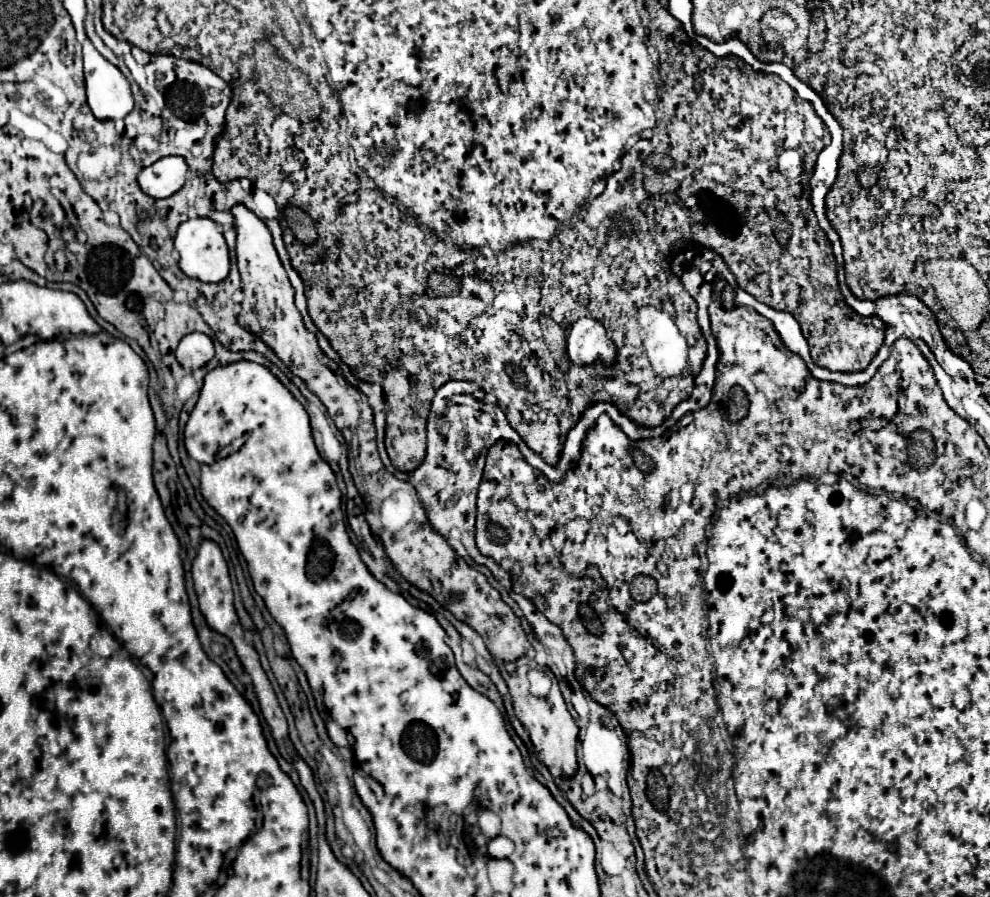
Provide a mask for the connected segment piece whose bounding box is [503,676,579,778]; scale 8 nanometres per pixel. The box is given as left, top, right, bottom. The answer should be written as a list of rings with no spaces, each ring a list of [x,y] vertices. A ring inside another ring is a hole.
[[[503,676],[503,680],[509,686],[511,698],[513,698],[513,708],[515,708],[515,716],[521,720],[521,724],[527,728],[529,738],[535,746],[537,758],[545,764],[545,766],[559,766],[563,776],[571,778],[577,770],[577,756],[575,756],[575,748],[577,748],[577,734],[579,728],[575,724],[575,720],[571,718],[565,700],[561,696],[559,688],[551,688],[547,698],[537,698],[529,692],[529,680],[521,680],[521,676]]]

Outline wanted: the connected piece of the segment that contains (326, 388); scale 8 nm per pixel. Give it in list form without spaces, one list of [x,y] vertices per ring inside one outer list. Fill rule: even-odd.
[[[235,206],[231,210],[235,218],[235,230],[237,230],[237,266],[241,272],[241,282],[243,282],[243,294],[245,300],[241,302],[241,312],[239,312],[239,324],[257,334],[287,366],[289,370],[299,376],[307,388],[325,404],[329,416],[333,418],[335,426],[343,434],[348,448],[349,472],[355,480],[357,490],[363,494],[365,504],[369,506],[369,522],[375,530],[375,534],[381,534],[379,526],[379,508],[381,502],[391,496],[395,490],[409,490],[413,496],[413,486],[409,482],[397,480],[393,474],[389,474],[377,454],[375,446],[375,424],[373,424],[373,410],[369,408],[369,400],[363,392],[359,392],[355,386],[345,382],[341,372],[331,364],[331,360],[321,352],[315,334],[311,334],[299,310],[293,304],[293,286],[287,278],[287,272],[277,256],[277,250],[271,240],[269,228],[259,220],[253,212],[249,212],[245,206]],[[377,480],[377,486],[373,488],[371,482]]]

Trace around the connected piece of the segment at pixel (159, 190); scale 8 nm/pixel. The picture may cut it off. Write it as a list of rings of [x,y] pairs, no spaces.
[[[165,156],[143,168],[139,174],[139,186],[151,198],[169,198],[185,184],[187,164],[181,156]]]

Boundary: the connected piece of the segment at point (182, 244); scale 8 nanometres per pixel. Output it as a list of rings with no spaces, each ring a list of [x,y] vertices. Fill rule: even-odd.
[[[189,218],[175,234],[175,250],[179,252],[179,268],[201,282],[221,282],[229,276],[229,250],[223,234],[211,218]]]

